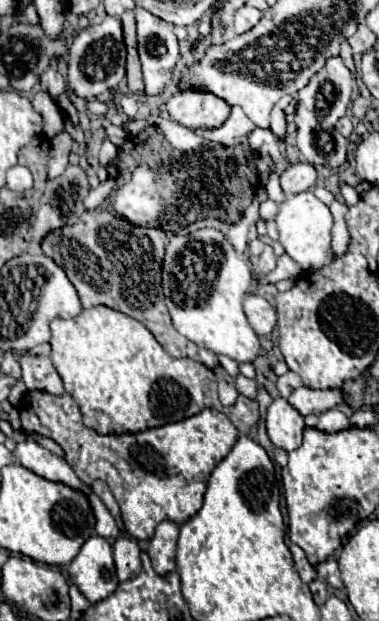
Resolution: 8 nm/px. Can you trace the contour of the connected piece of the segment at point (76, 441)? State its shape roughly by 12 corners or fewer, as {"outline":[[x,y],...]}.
{"outline":[[32,390],[38,419],[84,484],[104,480],[128,534],[150,540],[202,508],[240,436],[212,408],[100,436],[70,394]]}

